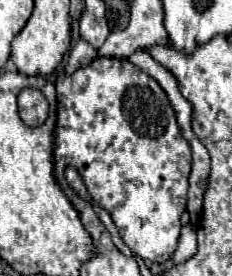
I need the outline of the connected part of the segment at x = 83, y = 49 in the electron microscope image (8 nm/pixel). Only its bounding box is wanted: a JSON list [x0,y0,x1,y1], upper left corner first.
[64,37,98,73]

